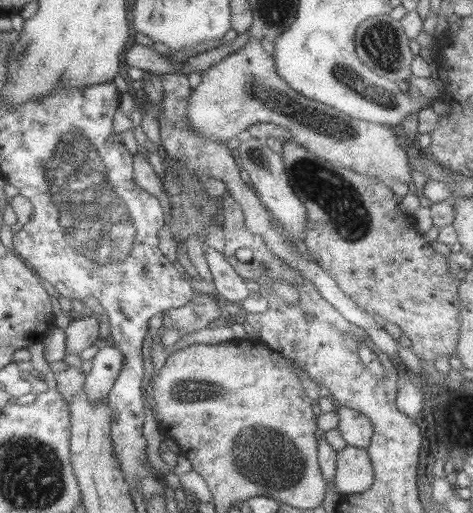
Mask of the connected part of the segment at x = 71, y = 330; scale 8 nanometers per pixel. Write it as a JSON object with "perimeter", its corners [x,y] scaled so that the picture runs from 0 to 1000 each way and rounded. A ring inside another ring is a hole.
{"perimeter":[[[199,614],[152,624],[137,641],[144,688],[169,694],[173,684],[201,673],[209,655],[209,626]]]}

